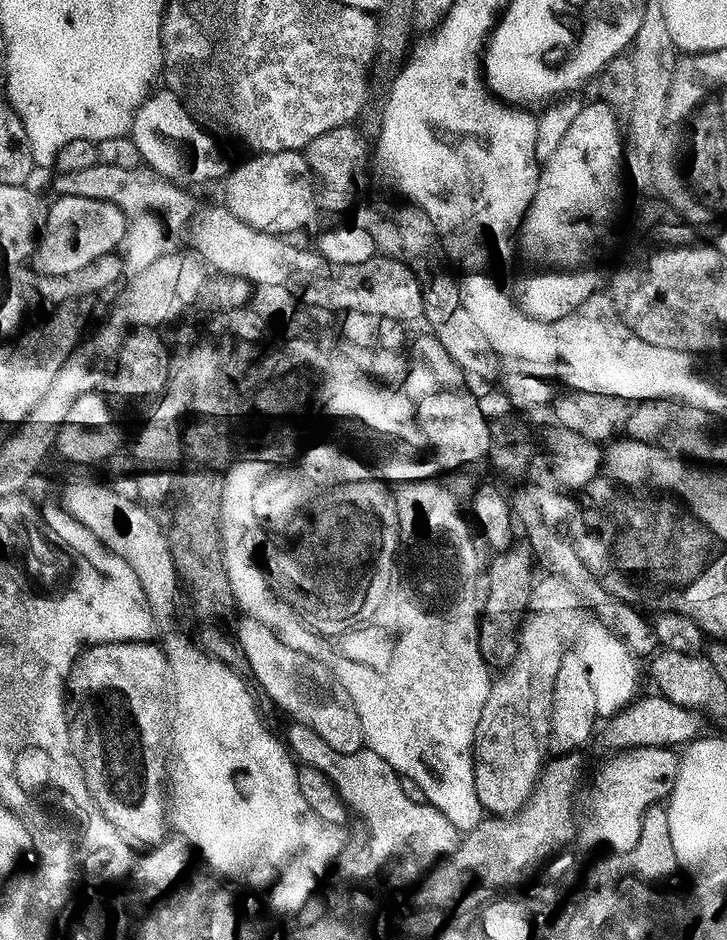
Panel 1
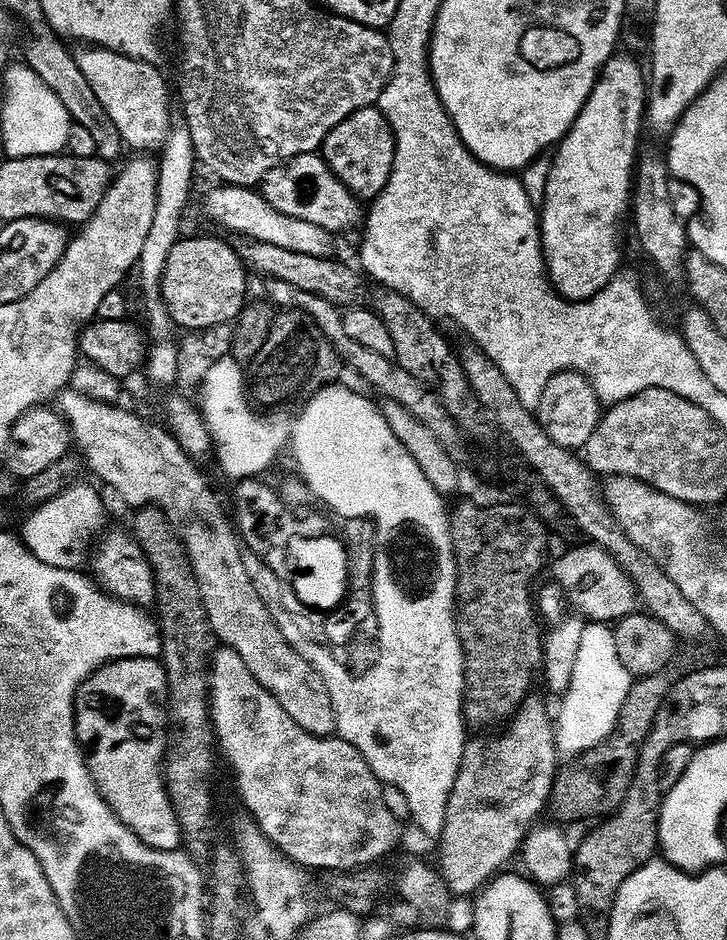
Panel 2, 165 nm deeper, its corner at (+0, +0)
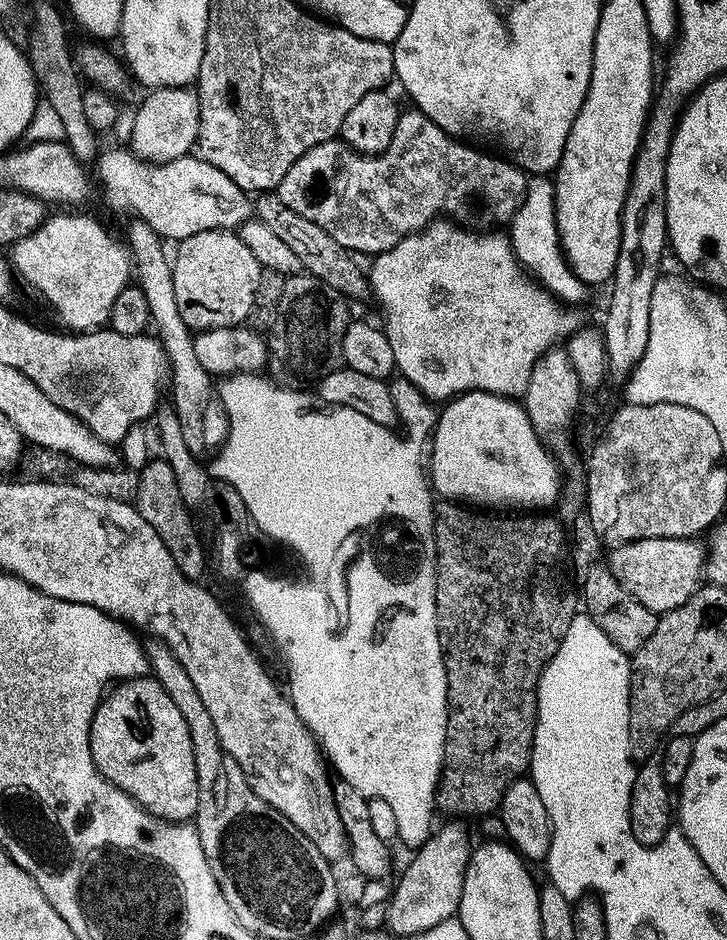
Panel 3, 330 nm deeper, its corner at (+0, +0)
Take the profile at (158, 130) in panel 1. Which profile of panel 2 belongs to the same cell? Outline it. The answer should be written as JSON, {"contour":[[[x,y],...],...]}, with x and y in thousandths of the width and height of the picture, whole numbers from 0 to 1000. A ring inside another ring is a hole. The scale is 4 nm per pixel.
{"contour":[[[116,49],[111,52],[111,55],[103,56],[107,72],[161,134],[169,152],[177,159],[187,157],[182,160],[219,159],[231,147],[238,128],[231,120],[231,98],[226,95],[226,81],[213,72],[216,69],[210,65],[179,62],[150,51]]]}

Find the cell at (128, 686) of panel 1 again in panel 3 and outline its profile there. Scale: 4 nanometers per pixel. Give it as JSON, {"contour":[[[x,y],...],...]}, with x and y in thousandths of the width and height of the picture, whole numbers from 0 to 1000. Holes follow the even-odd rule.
{"contour":[[[208,718],[161,727],[139,744],[124,772],[124,802],[139,823],[186,855],[195,856],[216,873],[259,874],[268,869],[272,862],[272,828],[267,819],[261,777],[234,738],[228,738],[228,734],[223,734],[220,727]]]}

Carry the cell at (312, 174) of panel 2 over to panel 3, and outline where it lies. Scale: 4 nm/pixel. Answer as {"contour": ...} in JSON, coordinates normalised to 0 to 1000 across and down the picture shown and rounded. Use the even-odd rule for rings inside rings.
{"contour":[[[571,117],[552,118],[542,145],[536,151],[536,155],[531,155],[528,162],[520,163],[519,166],[502,166],[498,162],[490,162],[480,157],[472,149],[458,147],[443,151],[437,155],[432,155],[426,160],[421,160],[421,164],[415,164],[415,168],[410,168],[410,172],[404,172],[404,177],[399,177],[399,181],[393,181],[393,189],[388,189],[388,194],[378,200],[377,204],[385,209],[388,215],[404,228],[414,229],[415,232],[425,233],[433,239],[440,240],[443,245],[448,245],[454,252],[459,253],[468,262],[476,264],[479,268],[501,267],[508,270],[521,270],[536,266],[542,262],[547,262],[547,257],[553,257],[553,253],[567,250],[568,247],[578,247],[596,234],[601,233],[607,228],[620,232],[626,237],[634,240],[642,240],[649,245],[677,245],[684,240],[703,239],[713,219],[718,219],[721,207],[726,201],[728,188],[719,179],[711,179],[703,170],[689,168],[681,170],[677,166],[660,166],[660,162],[655,155],[645,155],[642,152],[634,151],[631,148],[623,147],[602,135],[597,130],[591,130],[591,126],[586,126],[579,119]]]}

